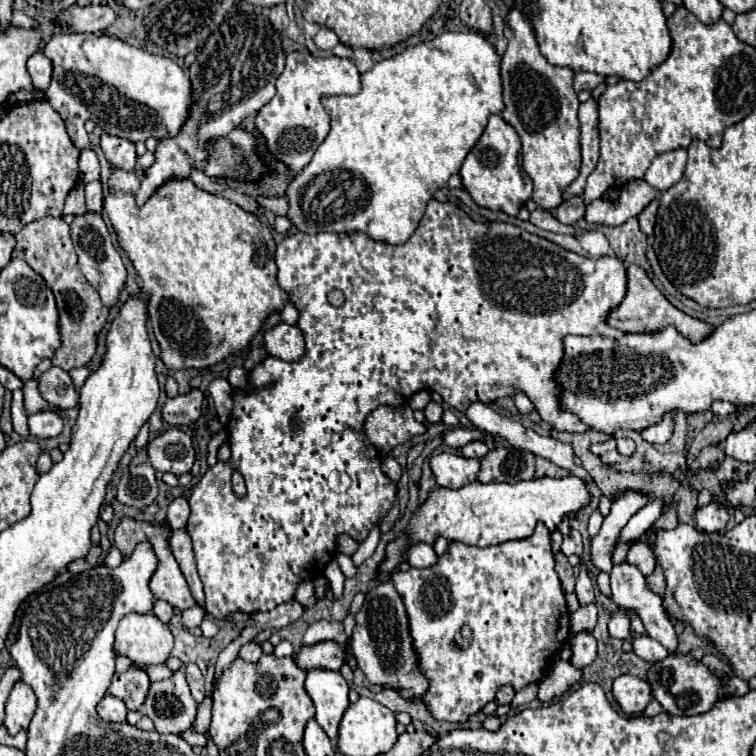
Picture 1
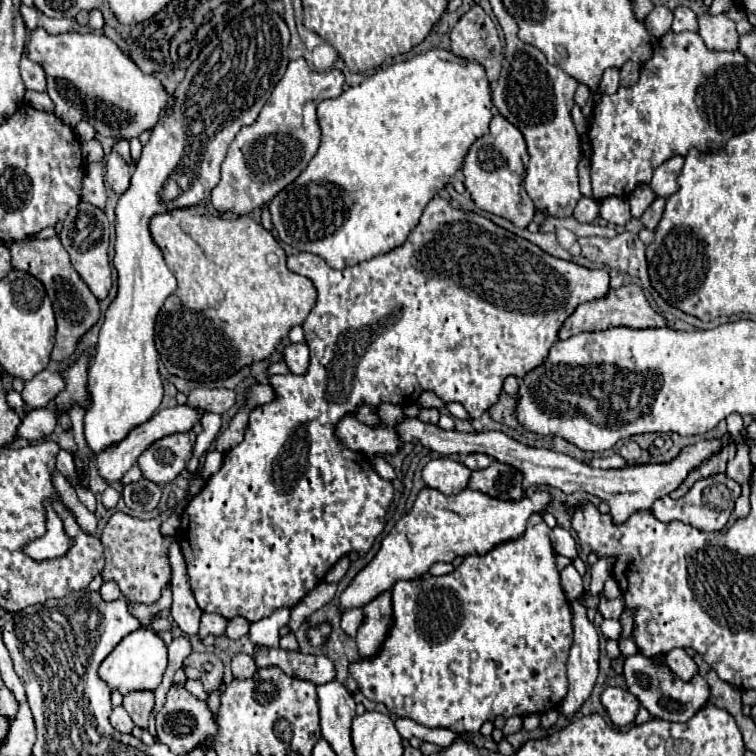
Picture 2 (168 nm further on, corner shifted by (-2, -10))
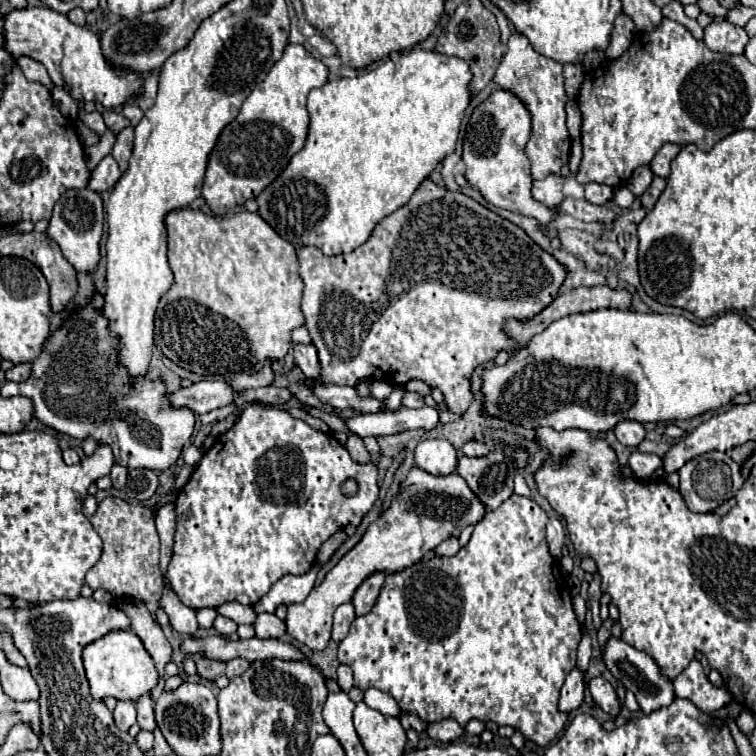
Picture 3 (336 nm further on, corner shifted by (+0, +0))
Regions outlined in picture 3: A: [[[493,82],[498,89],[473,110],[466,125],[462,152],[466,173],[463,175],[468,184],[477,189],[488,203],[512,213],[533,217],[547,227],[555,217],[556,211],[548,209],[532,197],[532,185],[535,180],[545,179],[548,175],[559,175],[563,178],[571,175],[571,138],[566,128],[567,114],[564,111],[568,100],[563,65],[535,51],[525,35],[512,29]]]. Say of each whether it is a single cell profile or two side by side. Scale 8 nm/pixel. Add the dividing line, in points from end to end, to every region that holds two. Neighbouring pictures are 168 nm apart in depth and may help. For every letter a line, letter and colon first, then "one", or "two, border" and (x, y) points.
A: two, border (498, 88), (509, 91), (530, 115), (530, 134), (524, 154), (534, 180)

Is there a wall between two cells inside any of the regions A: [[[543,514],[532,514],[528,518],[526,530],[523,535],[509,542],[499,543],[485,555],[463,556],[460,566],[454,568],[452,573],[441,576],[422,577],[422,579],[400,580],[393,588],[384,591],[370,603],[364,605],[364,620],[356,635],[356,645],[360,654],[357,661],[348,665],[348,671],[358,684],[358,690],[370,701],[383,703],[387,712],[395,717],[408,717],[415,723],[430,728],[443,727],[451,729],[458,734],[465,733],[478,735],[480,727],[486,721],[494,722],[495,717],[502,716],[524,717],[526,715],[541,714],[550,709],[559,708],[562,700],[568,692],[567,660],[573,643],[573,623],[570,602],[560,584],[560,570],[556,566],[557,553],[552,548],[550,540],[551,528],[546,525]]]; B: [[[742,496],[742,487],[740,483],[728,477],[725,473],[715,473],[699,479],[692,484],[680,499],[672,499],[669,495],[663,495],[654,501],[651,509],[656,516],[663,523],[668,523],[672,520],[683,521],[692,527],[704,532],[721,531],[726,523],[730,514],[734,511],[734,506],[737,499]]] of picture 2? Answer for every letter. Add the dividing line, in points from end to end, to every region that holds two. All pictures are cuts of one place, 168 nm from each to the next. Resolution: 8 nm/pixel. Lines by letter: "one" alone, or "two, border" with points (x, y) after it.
A: two, border (391, 590), (392, 624), (388, 634), (381, 642), (375, 654), (360, 658)
B: one

